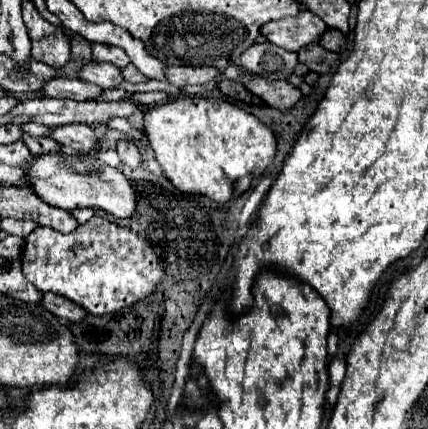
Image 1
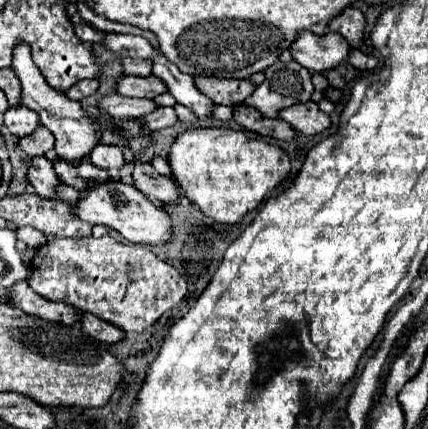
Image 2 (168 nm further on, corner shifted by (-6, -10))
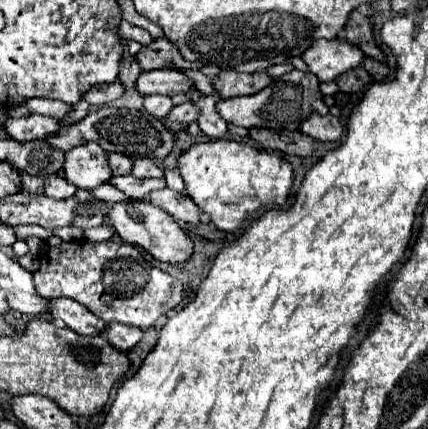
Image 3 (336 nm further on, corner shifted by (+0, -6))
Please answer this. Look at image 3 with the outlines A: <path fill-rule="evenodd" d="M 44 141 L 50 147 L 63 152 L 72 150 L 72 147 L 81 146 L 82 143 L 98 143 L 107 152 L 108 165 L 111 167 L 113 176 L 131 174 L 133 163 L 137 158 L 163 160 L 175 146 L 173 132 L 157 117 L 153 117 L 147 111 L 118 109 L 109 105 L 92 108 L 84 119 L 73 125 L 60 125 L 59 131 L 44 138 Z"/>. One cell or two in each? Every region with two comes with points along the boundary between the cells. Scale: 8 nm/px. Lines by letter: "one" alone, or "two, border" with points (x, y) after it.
A: two, border (107, 153), (121, 153), (134, 159)

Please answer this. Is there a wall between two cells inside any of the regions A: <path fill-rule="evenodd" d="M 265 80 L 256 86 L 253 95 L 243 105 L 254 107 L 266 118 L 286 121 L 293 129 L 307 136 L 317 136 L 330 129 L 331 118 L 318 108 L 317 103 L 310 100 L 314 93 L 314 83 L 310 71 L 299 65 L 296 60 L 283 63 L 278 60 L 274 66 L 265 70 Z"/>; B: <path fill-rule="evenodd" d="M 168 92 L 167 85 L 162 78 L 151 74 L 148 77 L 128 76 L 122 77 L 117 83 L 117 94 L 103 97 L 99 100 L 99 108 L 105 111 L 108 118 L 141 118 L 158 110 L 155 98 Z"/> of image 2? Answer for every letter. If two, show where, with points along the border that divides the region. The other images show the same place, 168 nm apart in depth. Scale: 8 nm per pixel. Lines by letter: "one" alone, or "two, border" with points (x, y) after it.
A: two, border (310, 101), (287, 106), (280, 112), (280, 117)
B: two, border (117, 94), (136, 96), (154, 100)

